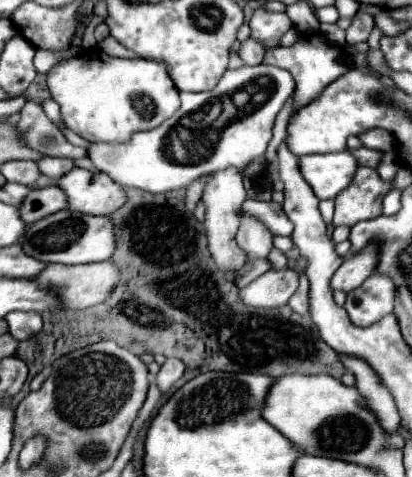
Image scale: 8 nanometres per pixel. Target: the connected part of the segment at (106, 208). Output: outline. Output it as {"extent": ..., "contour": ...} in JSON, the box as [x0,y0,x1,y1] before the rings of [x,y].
{"extent":[59,167,125,215],"contour":[[[75,167],[59,179],[59,187],[69,197],[69,209],[87,215],[111,215],[125,203],[125,189],[101,171]]]}

